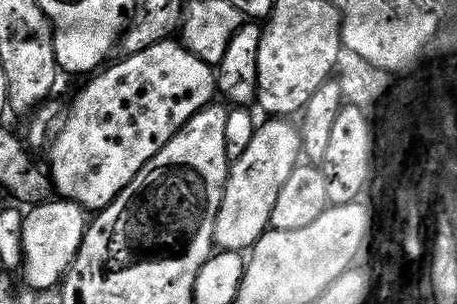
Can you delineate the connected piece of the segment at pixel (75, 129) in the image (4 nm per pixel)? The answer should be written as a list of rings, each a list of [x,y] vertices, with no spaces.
[[[167,40],[152,44],[152,48],[127,54],[121,60],[123,62],[115,66],[107,65],[87,81],[91,82],[75,96],[70,111],[67,114],[65,111],[60,129],[48,146],[48,177],[57,197],[75,202],[87,212],[101,212],[110,206],[112,200],[116,200],[116,196],[120,196],[120,192],[124,192],[124,188],[136,180],[136,172],[140,172],[140,168],[144,168],[144,164],[148,164],[148,160],[152,160],[160,148],[168,145],[190,123],[192,116],[199,114],[216,98],[215,67],[200,60],[200,56],[193,54],[181,41]]]

